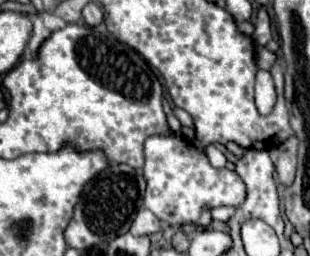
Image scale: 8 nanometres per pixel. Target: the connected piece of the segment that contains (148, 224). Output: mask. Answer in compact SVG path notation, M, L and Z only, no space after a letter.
M142 208L138 214L136 214L136 220L132 222L132 228L130 232L134 236L150 236L150 234L156 234L158 230L162 228L162 222L146 208Z

